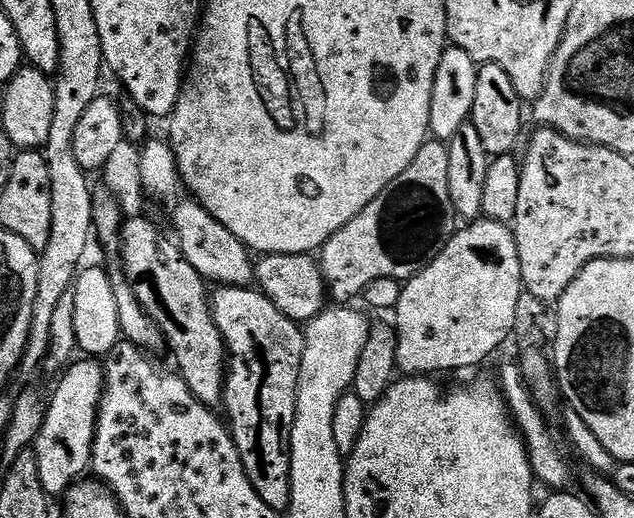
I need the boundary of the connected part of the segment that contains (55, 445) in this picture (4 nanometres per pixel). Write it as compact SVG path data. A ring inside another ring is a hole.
M97 359L74 360L60 377L61 382L58 383L53 398L48 398L42 429L35 442L39 480L43 482L43 491L53 499L60 498L72 485L82 480L84 473L81 472L90 468L97 416L105 390L105 370L102 362Z

